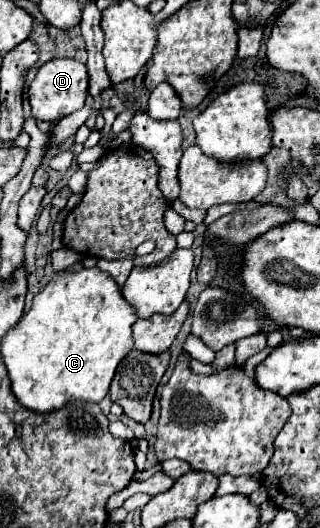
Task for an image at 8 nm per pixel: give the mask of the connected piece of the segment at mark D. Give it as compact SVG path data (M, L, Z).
M50 59L38 69L36 79L28 87L28 101L32 105L32 115L38 121L50 121L62 119L78 109L84 107L88 95L88 71L86 65L76 59Z

